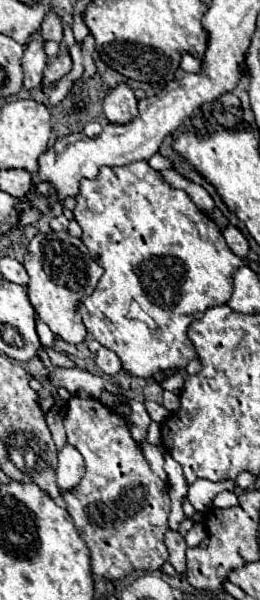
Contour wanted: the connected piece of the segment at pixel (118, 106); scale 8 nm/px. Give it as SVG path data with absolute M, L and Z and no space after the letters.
M125 83L113 87L103 99L103 111L111 123L129 123L137 115L137 99L133 89Z

